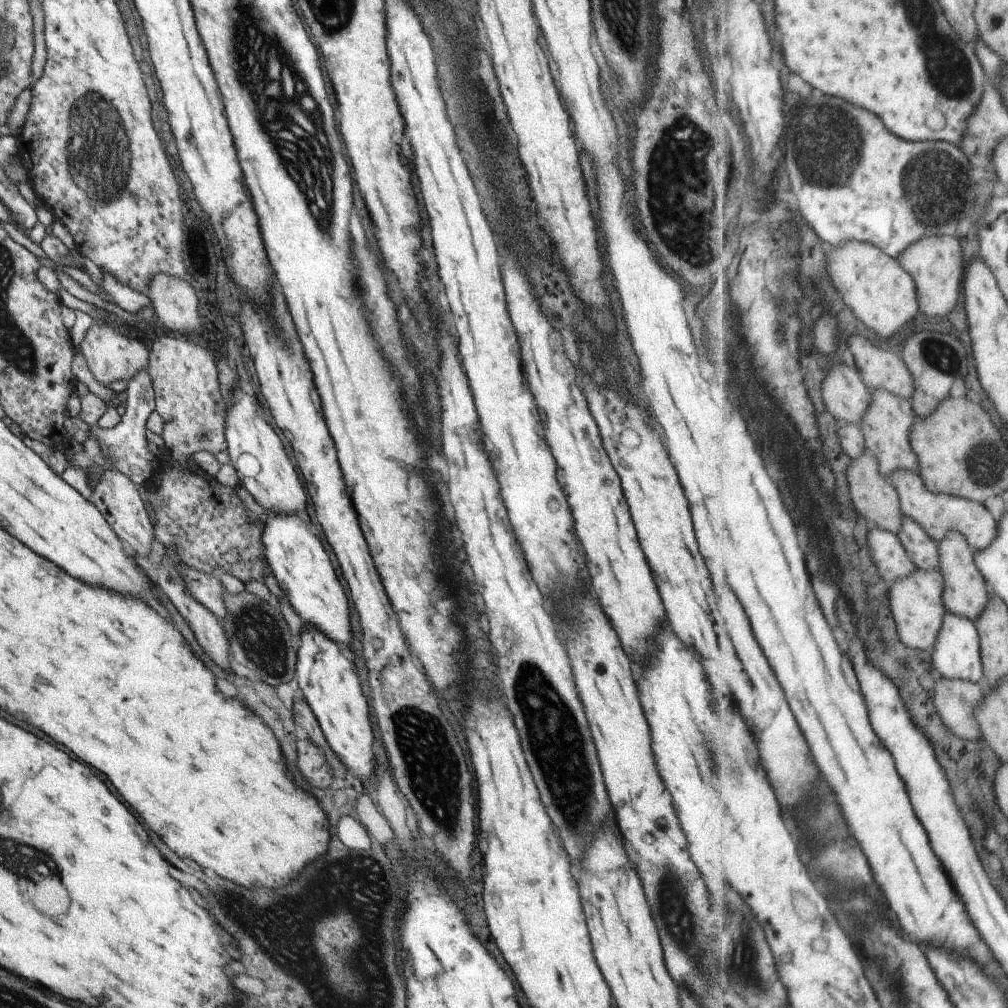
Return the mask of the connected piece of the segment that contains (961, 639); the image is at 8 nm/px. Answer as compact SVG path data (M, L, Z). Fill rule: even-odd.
M947 610L947 617L941 627L935 649L932 650L932 664L943 677L962 681L984 682L984 667L980 632L973 619L959 616Z

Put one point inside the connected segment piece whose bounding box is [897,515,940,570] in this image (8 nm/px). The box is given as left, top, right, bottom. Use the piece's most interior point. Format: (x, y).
(925, 552)

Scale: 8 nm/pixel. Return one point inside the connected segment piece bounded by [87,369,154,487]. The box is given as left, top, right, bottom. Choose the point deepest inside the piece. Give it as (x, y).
(124, 446)

